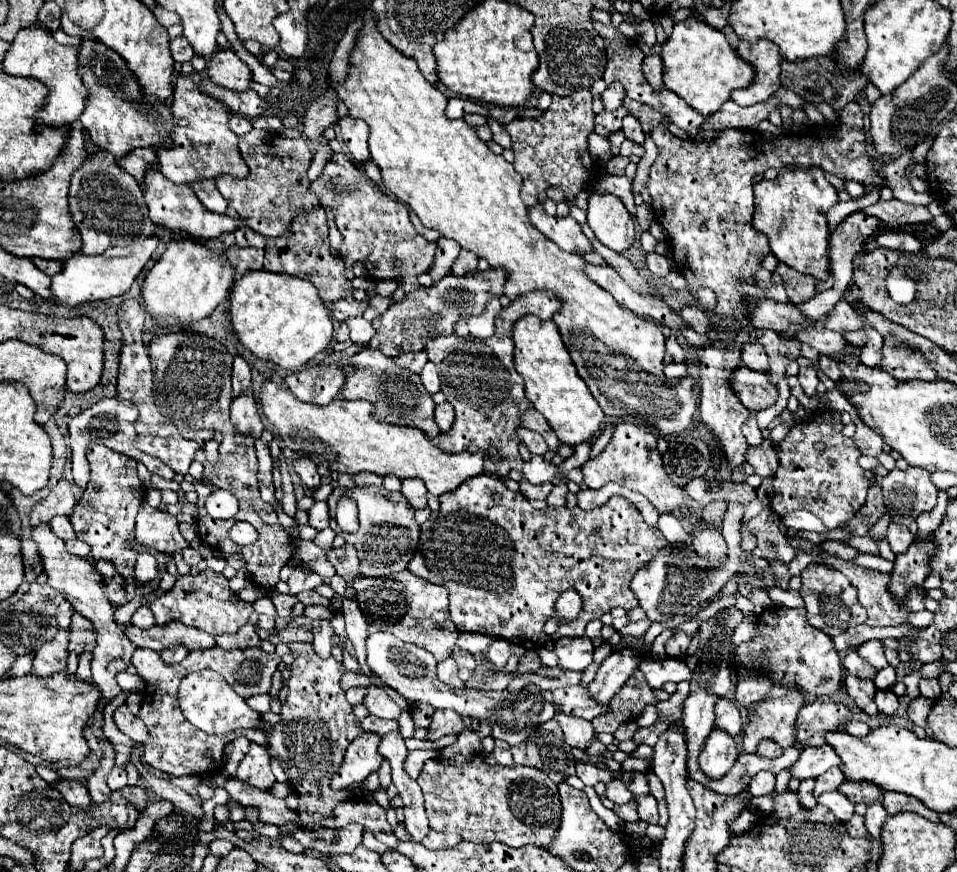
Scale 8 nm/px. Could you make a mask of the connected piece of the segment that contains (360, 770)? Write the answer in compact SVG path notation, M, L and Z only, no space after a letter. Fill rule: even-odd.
M364 732L360 734L348 748L346 748L346 760L338 774L334 774L330 788L342 790L354 782L362 782L370 772L378 770L382 764L382 754L378 754L378 742L380 736L376 732Z

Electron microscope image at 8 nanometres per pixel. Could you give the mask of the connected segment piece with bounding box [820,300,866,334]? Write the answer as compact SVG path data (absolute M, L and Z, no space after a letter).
M840 300L834 306L834 310L830 314L826 314L826 318L820 324L828 330L844 334L848 330L860 330L866 324L866 318L862 318L862 314L858 314L858 310L854 310L854 304Z

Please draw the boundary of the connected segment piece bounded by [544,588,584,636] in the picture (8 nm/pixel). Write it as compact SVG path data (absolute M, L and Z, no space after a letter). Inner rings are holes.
M574 588L562 592L560 598L556 600L556 604L554 604L554 612L556 614L544 624L544 632L546 632L546 635L552 636L562 622L576 620L578 614L582 612L582 606L584 606L584 600L582 600L582 596Z

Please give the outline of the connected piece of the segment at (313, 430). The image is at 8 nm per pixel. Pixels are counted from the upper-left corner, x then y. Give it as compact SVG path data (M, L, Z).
M264 382L260 390L260 402L264 416L278 428L278 436L288 446L294 450L298 456L308 456L316 466L326 466L332 472L338 474L360 474L360 472L374 472L380 478L394 474L400 480L406 478L422 478L428 492L434 496L442 496L446 492L456 490L462 482L468 478L474 478L478 474L484 474L484 462L486 462L486 452L474 452L474 454L448 454L442 452L434 440L430 440L422 430L410 428L410 426L396 426L396 424L380 424L376 422L372 414L372 404L366 400L344 400L344 398L334 398L328 406L316 406L298 400L288 388L282 388L274 382Z

